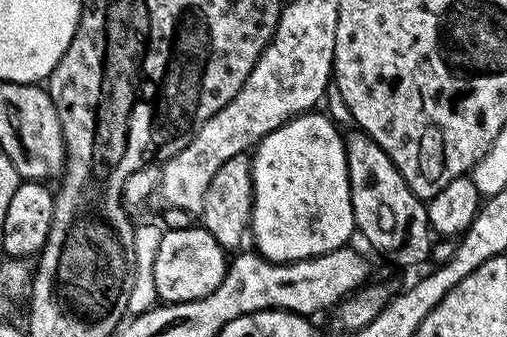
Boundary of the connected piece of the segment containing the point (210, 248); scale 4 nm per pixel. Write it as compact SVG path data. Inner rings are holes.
M193 224L182 231L165 229L160 236L158 256L154 256L154 288L157 299L164 304L175 304L204 298L214 292L218 284L222 284L228 264L226 252L203 225Z

